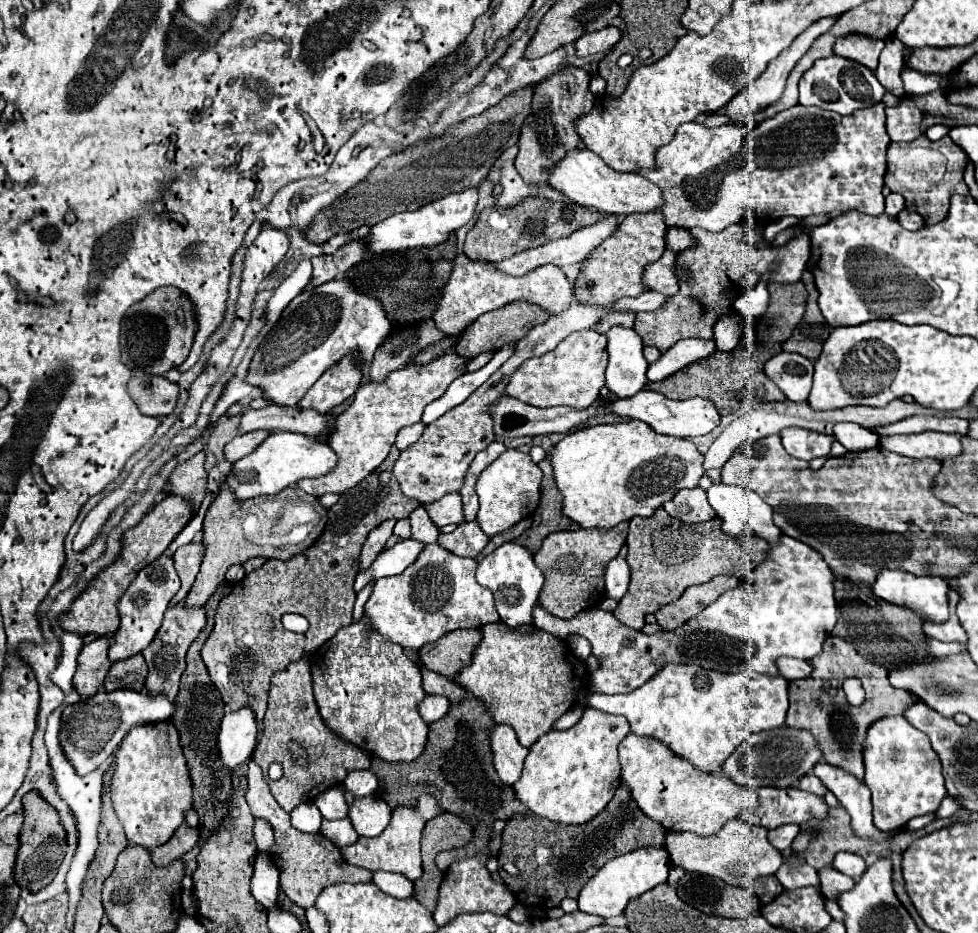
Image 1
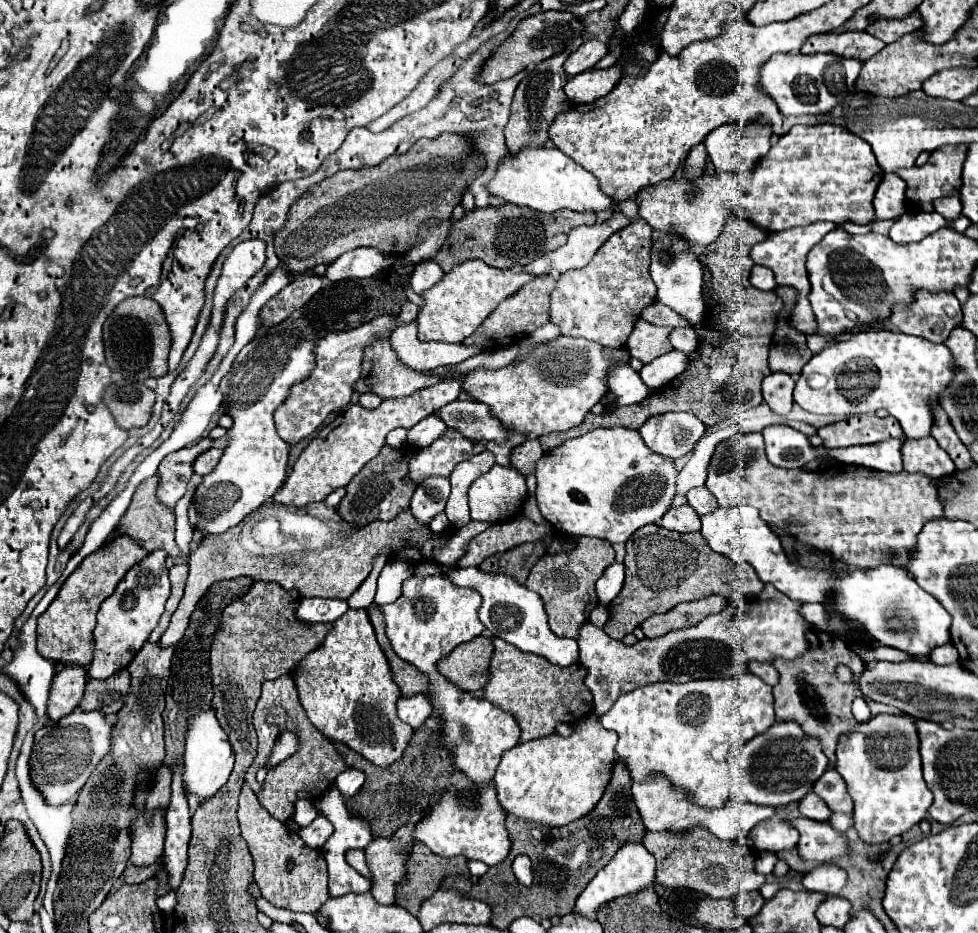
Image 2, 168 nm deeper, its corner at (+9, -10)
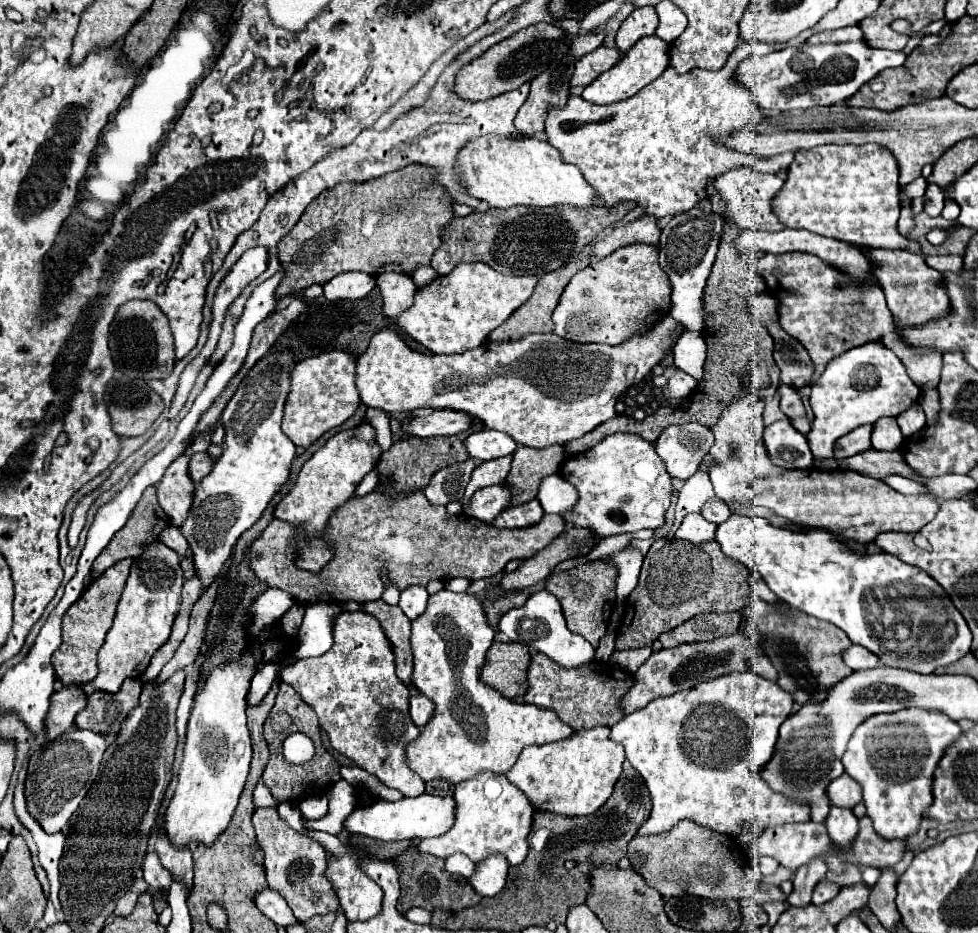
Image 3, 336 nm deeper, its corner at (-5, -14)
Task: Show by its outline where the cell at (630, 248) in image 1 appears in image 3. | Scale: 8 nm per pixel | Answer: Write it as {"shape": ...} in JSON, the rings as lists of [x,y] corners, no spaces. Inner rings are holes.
{"shape":[[[634,243],[578,271],[566,285],[552,313],[552,321],[554,333],[568,341],[620,345],[634,335],[644,335],[668,311],[670,281],[658,265],[658,249],[646,243]]]}

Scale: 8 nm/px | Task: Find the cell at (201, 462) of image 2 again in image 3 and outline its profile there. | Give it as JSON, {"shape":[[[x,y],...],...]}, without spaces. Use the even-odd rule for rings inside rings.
{"shape":[[[194,453],[190,459],[190,477],[200,483],[210,473],[210,467],[214,467],[214,461],[216,457],[208,453]]]}

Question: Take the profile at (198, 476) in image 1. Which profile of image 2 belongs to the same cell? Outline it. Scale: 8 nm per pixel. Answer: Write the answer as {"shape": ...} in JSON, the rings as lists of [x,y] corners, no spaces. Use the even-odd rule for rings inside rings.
{"shape":[[[150,477],[138,485],[130,507],[124,513],[124,519],[120,519],[120,523],[116,527],[116,533],[128,535],[130,539],[134,539],[134,543],[138,543],[146,551],[164,549],[170,557],[182,557],[182,551],[174,541],[174,513],[156,499],[156,481],[158,481],[156,477]]]}

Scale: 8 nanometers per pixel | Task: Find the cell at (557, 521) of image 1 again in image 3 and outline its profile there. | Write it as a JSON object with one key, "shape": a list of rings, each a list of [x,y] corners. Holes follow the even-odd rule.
{"shape":[[[490,589],[484,593],[484,609],[486,609],[486,617],[488,617],[488,623],[496,629],[496,623],[498,623],[498,617],[504,615],[508,609],[512,607],[520,607],[526,603],[528,599],[528,591],[526,589],[510,589],[510,591],[504,591],[504,589]]]}

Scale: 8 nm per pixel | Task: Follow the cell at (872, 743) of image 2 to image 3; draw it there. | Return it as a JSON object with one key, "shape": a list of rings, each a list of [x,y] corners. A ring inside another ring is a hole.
{"shape":[[[906,707],[896,713],[878,713],[860,723],[844,753],[846,773],[860,783],[866,815],[882,839],[908,839],[920,829],[924,811],[934,803],[932,775],[946,747],[960,735],[956,721],[940,711]]]}

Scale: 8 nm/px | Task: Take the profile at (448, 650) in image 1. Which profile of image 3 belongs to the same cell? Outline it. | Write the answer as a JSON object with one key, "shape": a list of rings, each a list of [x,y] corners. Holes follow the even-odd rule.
{"shape":[[[494,641],[480,669],[480,679],[492,685],[504,697],[522,697],[526,693],[526,667],[530,651],[520,643]]]}

